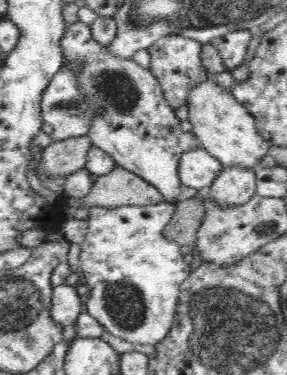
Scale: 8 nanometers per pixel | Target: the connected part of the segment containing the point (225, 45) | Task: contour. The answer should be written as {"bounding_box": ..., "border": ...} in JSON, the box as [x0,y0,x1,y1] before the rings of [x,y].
{"bounding_box":[210,30,253,71],"border":[[[252,30],[230,31],[210,41],[221,54],[225,71],[232,71],[244,61],[253,32]]]}

